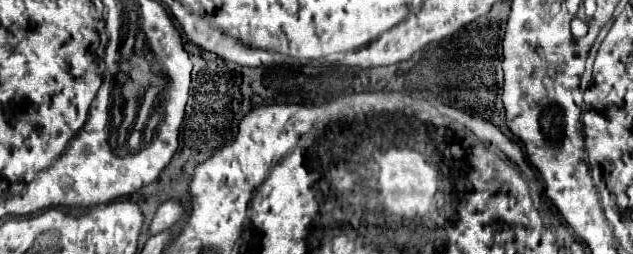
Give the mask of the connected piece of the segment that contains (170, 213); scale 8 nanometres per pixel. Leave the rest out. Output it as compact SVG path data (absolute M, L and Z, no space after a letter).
M180 200L164 202L158 208L158 212L156 212L156 216L154 216L152 224L150 224L150 234L158 234L162 230L172 228L184 214L186 214L186 204L182 204Z

